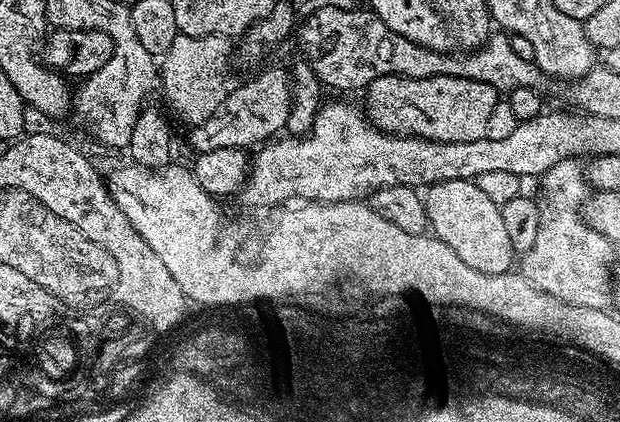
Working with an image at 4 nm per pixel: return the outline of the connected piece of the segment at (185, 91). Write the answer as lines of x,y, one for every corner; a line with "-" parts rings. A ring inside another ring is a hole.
177,34
170,50
165,52
158,72
164,75
164,96
172,108
188,123
188,126
203,124
219,109
229,94
226,74
223,70
228,62
227,39
220,35
181,36

